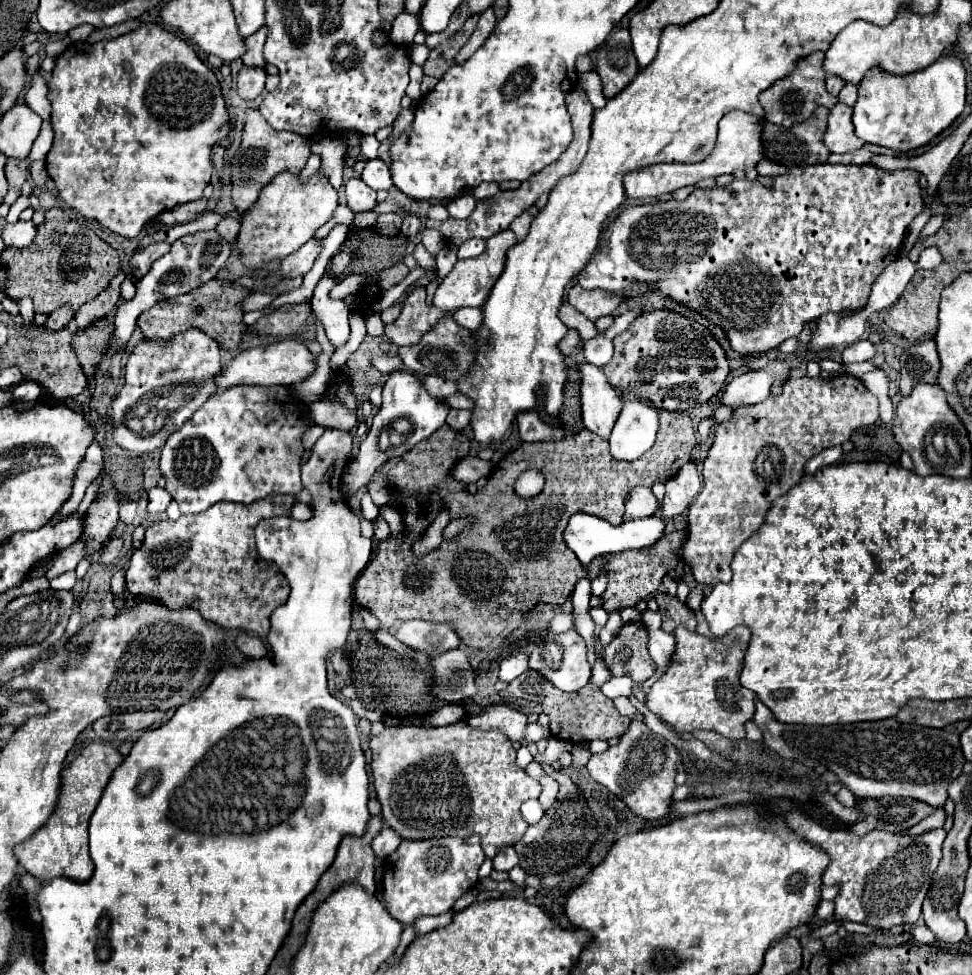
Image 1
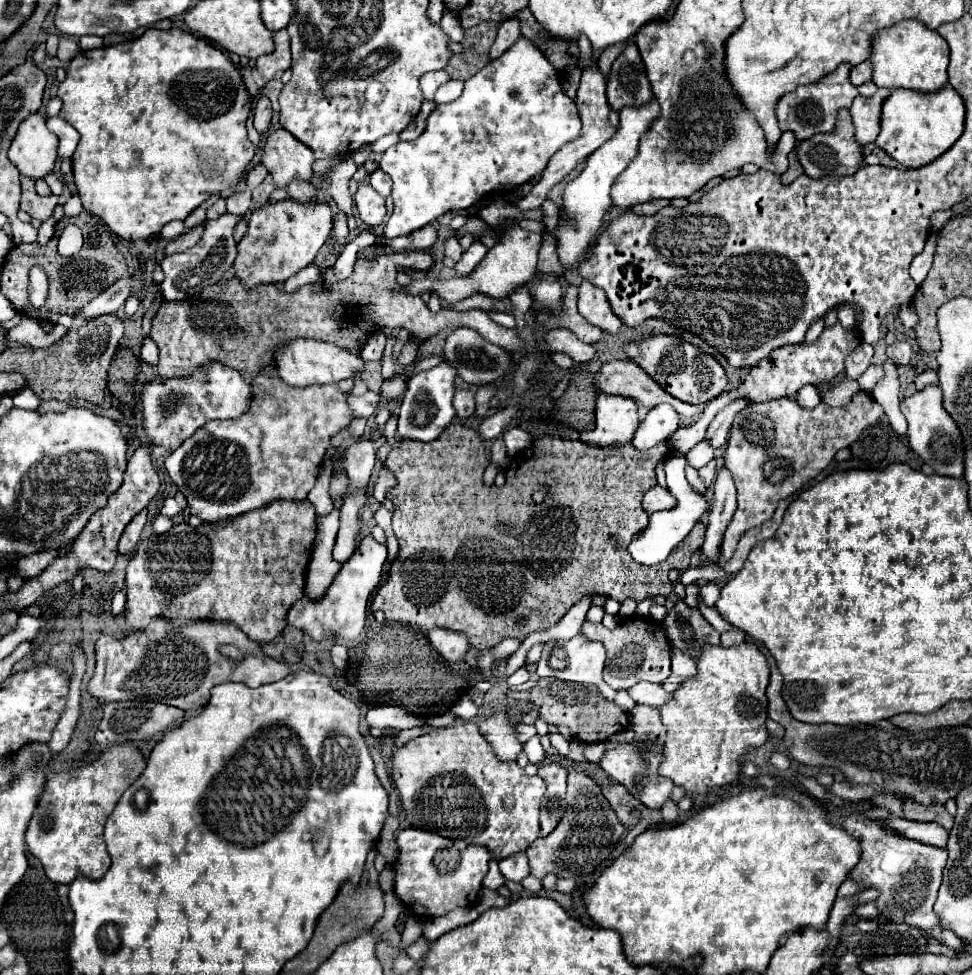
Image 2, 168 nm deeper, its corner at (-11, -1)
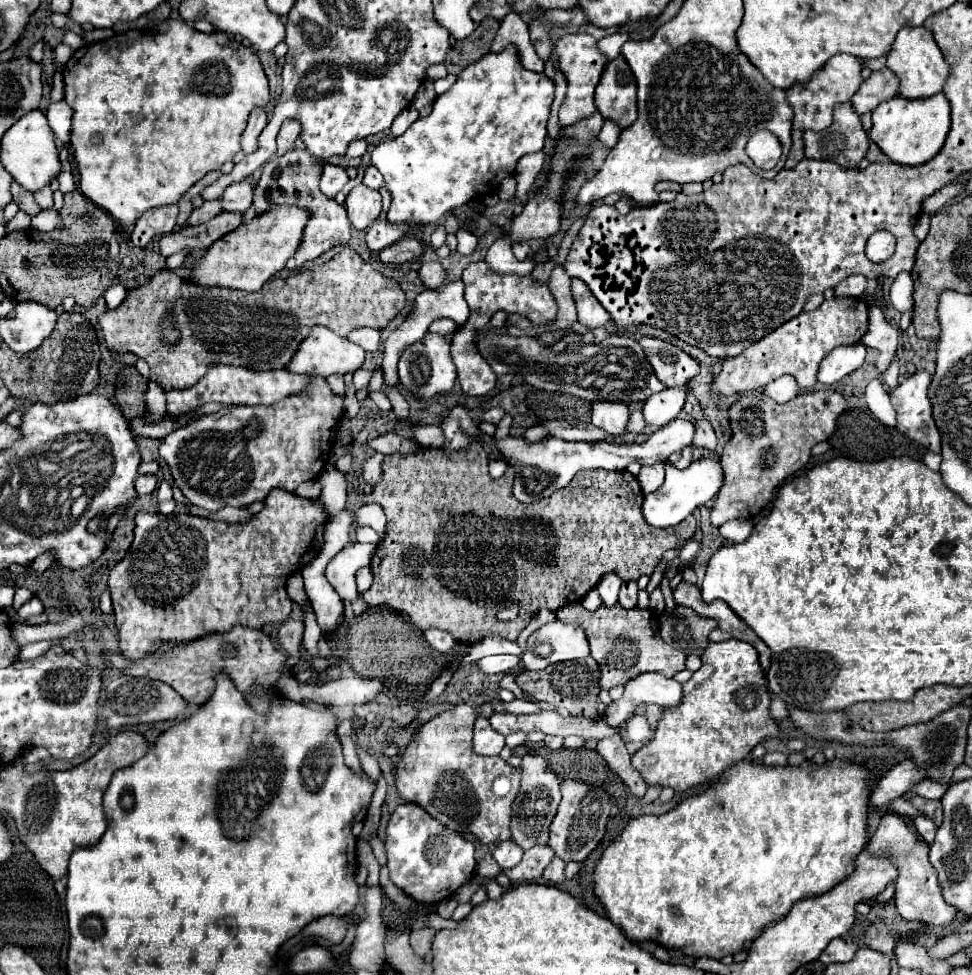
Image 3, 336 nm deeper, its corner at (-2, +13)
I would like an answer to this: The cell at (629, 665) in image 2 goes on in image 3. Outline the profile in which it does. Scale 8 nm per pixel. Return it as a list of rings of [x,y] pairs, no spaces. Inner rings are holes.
[[[581,603],[565,605],[559,609],[557,619],[563,623],[579,623],[587,631],[587,639],[591,645],[591,657],[597,661],[601,679],[599,685],[603,689],[611,689],[615,685],[625,685],[639,673],[657,671],[665,677],[673,677],[677,671],[685,669],[685,653],[667,645],[659,635],[659,619],[655,611],[649,609],[623,609],[619,603],[613,607],[601,605],[597,611],[589,613]]]

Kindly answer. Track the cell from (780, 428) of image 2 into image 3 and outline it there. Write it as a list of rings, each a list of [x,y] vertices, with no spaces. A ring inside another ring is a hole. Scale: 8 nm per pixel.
[[[831,387],[805,391],[787,405],[775,403],[765,393],[741,395],[727,409],[733,433],[721,453],[725,479],[717,493],[711,519],[723,523],[729,519],[751,519],[765,509],[777,487],[805,467],[811,459],[813,445],[827,441],[833,435],[837,417],[845,411],[845,407],[847,397],[831,391]]]

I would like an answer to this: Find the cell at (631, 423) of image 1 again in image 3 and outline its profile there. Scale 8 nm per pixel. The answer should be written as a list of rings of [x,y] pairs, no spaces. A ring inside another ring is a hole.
[[[671,387],[671,389],[663,389],[655,395],[651,395],[643,403],[645,423],[661,427],[661,425],[667,425],[669,421],[673,421],[679,415],[679,411],[683,409],[685,391],[687,391],[687,387]]]

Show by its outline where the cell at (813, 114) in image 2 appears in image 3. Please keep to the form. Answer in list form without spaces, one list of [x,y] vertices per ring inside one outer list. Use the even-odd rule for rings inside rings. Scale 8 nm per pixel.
[[[835,55],[827,61],[827,65],[823,65],[823,71],[813,73],[813,77],[805,83],[797,83],[789,89],[785,89],[785,97],[787,103],[793,109],[793,129],[801,129],[801,131],[823,131],[833,123],[833,107],[837,103],[849,101],[851,95],[855,93],[855,89],[859,89],[861,85],[861,61],[853,55]]]

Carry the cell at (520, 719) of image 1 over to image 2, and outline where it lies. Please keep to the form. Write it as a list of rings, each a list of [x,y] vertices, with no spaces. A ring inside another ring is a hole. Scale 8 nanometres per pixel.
[[[496,713],[480,723],[480,733],[492,745],[496,757],[500,761],[516,761],[522,745],[516,743],[514,725],[508,721],[506,713]]]

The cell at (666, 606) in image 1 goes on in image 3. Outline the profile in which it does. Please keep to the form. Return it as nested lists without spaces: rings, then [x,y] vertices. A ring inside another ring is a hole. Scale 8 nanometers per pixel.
[[[675,605],[673,611],[663,611],[659,615],[659,633],[663,641],[683,649],[687,655],[701,655],[709,643],[709,633],[717,627],[715,619],[699,617],[693,609]]]

